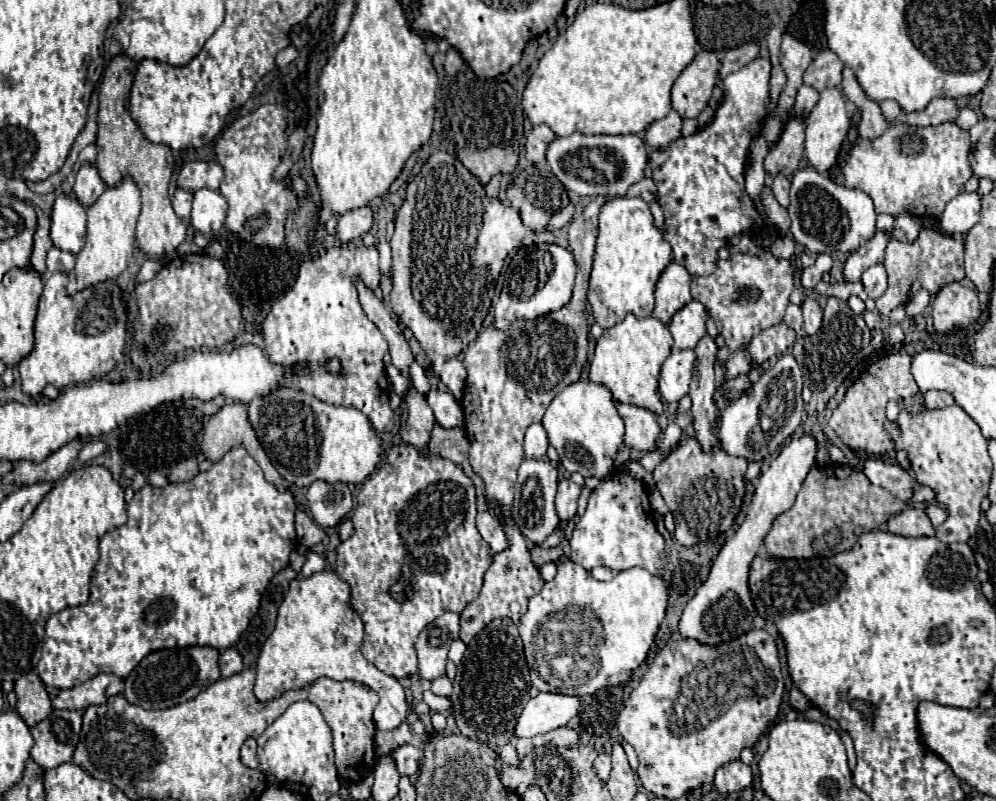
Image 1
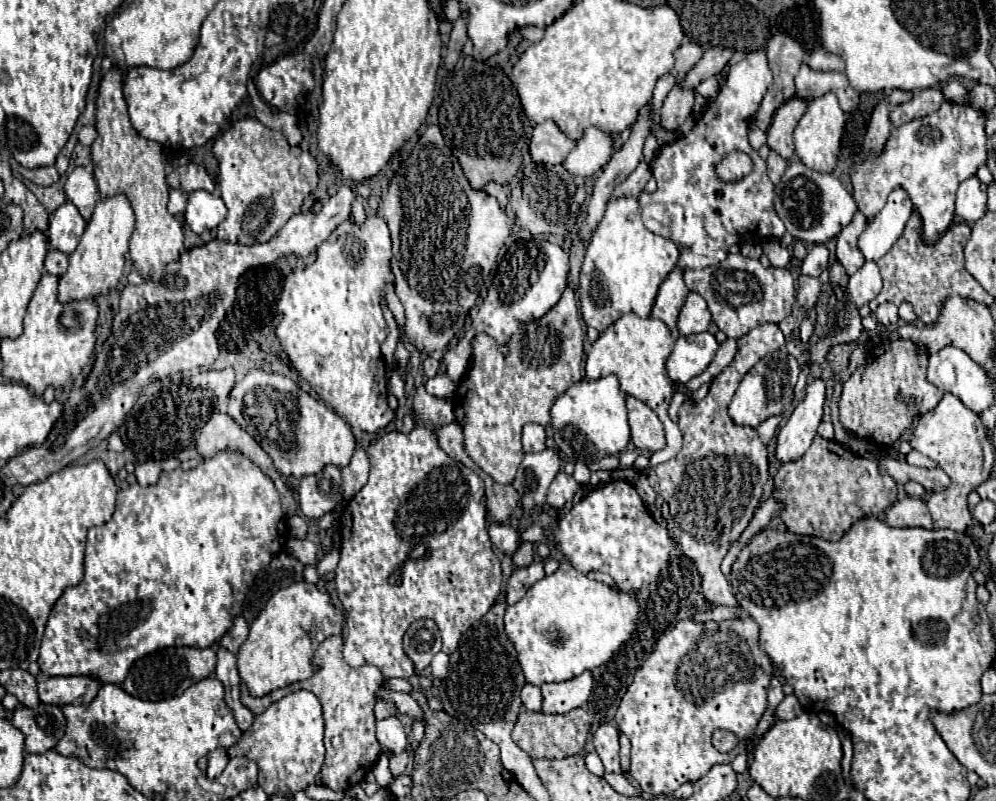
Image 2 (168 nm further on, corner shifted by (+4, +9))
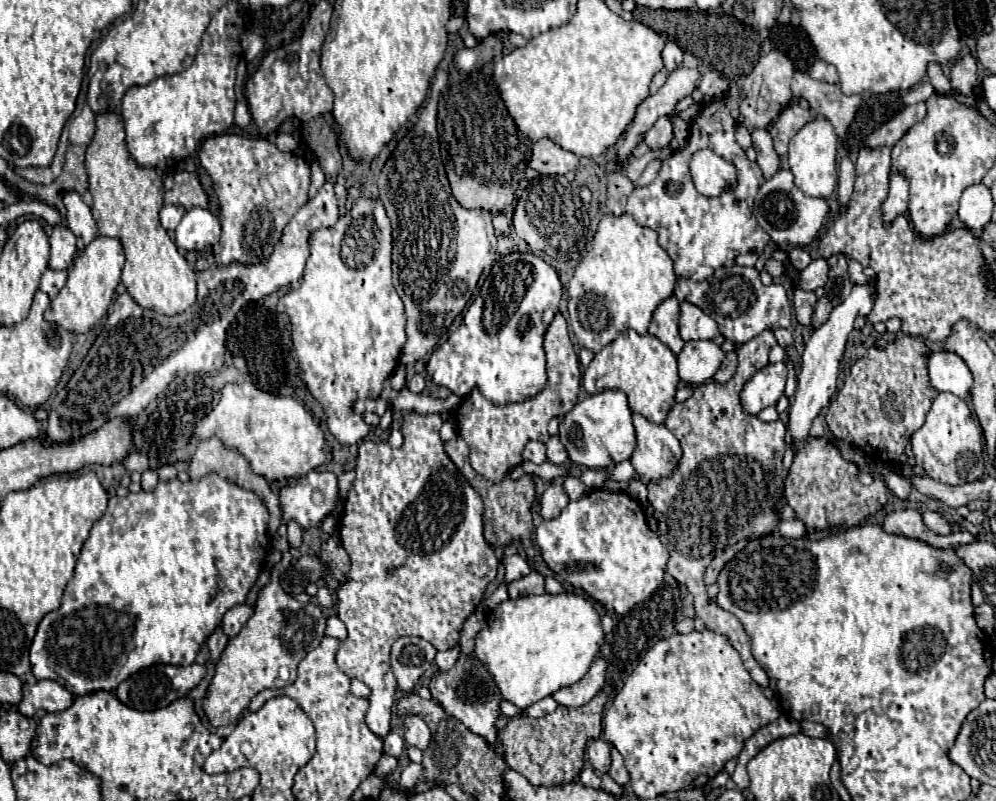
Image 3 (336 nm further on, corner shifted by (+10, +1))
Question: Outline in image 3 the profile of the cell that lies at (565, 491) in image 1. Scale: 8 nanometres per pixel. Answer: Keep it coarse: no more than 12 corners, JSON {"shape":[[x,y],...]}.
{"shape":[[559,481],[541,495],[541,517],[557,517],[569,503]]}

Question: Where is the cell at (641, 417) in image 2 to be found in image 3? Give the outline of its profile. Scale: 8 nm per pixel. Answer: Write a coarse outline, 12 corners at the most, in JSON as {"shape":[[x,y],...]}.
{"shape":[[633,415],[631,463],[643,483],[671,477],[683,455],[663,425]]}

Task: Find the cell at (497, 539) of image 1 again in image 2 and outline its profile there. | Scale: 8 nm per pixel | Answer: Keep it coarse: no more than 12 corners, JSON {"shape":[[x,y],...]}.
{"shape":[[491,523],[491,543],[501,553],[515,553],[517,533],[507,523]]}

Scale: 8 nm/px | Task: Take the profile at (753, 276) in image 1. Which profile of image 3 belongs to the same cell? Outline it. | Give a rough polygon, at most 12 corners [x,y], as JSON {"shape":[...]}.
{"shape":[[755,267],[677,281],[727,341],[791,325],[783,285]]}

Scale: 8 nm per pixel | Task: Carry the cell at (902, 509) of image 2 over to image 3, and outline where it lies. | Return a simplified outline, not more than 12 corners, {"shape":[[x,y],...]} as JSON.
{"shape":[[915,509],[889,513],[883,529],[939,549],[966,545],[967,531],[949,537],[925,527]]}

